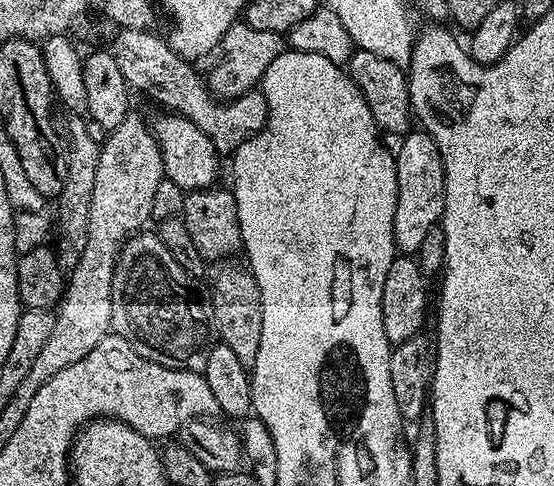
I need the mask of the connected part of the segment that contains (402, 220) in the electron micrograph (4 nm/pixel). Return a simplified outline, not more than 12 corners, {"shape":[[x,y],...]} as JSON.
{"shape":[[412,130],[394,153],[393,238],[414,254],[443,219],[437,142]]}

